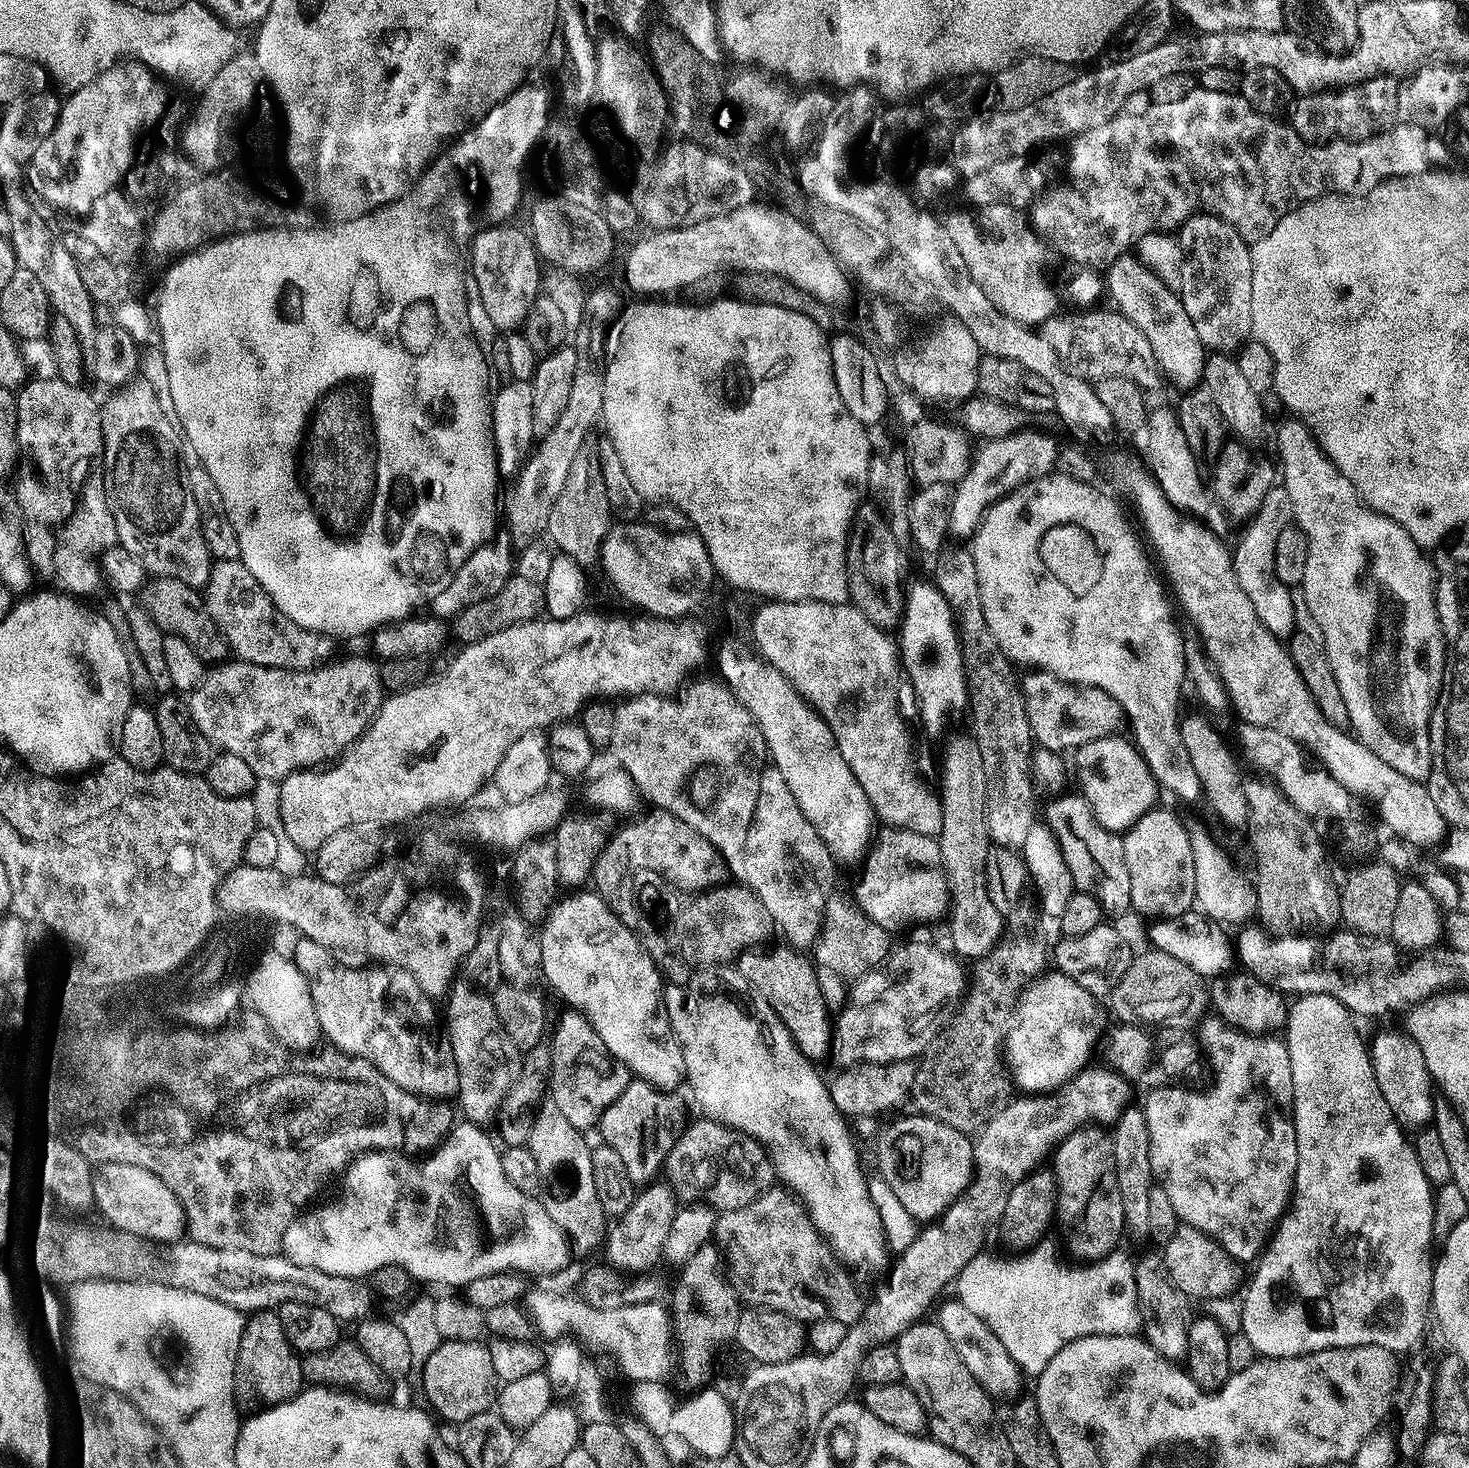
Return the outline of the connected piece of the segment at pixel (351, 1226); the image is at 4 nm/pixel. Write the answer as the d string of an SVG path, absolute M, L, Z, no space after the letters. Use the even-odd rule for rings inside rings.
M471 1122L453 1123L451 1132L444 1137L439 1147L427 1158L424 1158L429 1158L429 1160L420 1158L407 1160L406 1157L400 1156L404 1154L396 1150L390 1152L377 1150L357 1156L343 1173L344 1193L340 1196L340 1204L332 1204L329 1208L313 1207L303 1214L297 1215L296 1220L290 1222L290 1226L286 1226L282 1254L286 1259L298 1266L310 1266L311 1268L323 1270L326 1274L355 1276L357 1278L371 1277L374 1270L382 1270L382 1266L397 1264L405 1268L412 1275L413 1281L420 1282L420 1280L425 1280L428 1284L445 1284L448 1287L445 1289L448 1290L463 1289L470 1282L474 1282L474 1278L486 1278L486 1274L498 1274L499 1272L510 1271L521 1274L562 1271L568 1264L568 1252L570 1253L570 1242L568 1238L564 1235L563 1230L552 1221L550 1214L544 1209L543 1203L537 1197L522 1194L522 1190L516 1189L510 1182L510 1178L506 1178L506 1170L502 1170L502 1162L500 1161L502 1155L501 1149L498 1147L497 1141L491 1135L488 1137L484 1131L485 1129L479 1124Z

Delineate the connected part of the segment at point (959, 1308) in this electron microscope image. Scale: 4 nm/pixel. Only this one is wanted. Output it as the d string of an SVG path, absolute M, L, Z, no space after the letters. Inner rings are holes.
M955 1298L943 1300L939 1301L938 1307L935 1309L937 1312L934 1316L934 1323L940 1327L942 1334L946 1334L946 1338L950 1340L950 1346L954 1346L958 1358L962 1358L962 1366L966 1366L966 1370L970 1370L970 1374L975 1378L977 1384L982 1385L988 1391L989 1396L993 1398L1015 1397L1017 1395L1015 1392L1020 1388L1022 1373L1010 1356L1006 1354L1006 1348L1002 1346L1002 1342L998 1342L998 1338L994 1338L994 1334L986 1326L986 1322L982 1322L982 1318L978 1318L978 1314L973 1314L969 1308L962 1306L960 1300Z

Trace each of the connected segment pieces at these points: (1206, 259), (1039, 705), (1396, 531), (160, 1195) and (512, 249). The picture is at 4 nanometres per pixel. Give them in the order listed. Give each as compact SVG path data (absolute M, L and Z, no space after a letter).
M1196 213L1180 225L1176 237L1181 248L1179 297L1205 349L1235 353L1251 337L1250 299L1253 262L1249 243L1229 223L1208 213Z
M1039 670L1025 671L1019 681L1032 739L1045 752L1071 753L1088 742L1113 735L1117 731L1116 727L1122 724L1120 707L1114 698L1102 690L1067 684L1054 674Z
M1287 418L1276 428L1276 452L1280 455L1280 460L1278 459L1278 472L1282 477L1282 488L1284 484L1283 495L1286 497L1288 495L1288 500L1292 503L1292 516L1294 519L1295 527L1299 528L1303 533L1306 540L1306 570L1304 571L1304 583L1302 585L1302 591L1304 591L1304 604L1308 607L1308 612L1312 615L1312 620L1314 623L1320 627L1320 636L1324 639L1324 648L1322 644L1322 652L1328 655L1328 664L1332 667L1332 676L1336 679L1336 688L1340 693L1338 693L1338 699L1342 702L1346 702L1346 710L1348 711L1348 722L1351 731L1354 733L1356 739L1362 741L1366 747L1370 750L1374 750L1374 754L1378 754L1378 758L1382 758L1382 762L1386 762L1386 766L1394 766L1394 770L1398 770L1398 774L1406 774L1406 778L1411 780L1419 780L1421 782L1427 781L1428 775L1430 774L1430 766L1432 765L1432 751L1430 750L1430 734L1428 733L1428 723L1432 717L1432 705L1436 702L1436 693L1440 690L1440 679L1444 674L1444 637L1440 634L1440 623L1438 622L1438 614L1436 613L1436 586L1434 583L1434 564L1431 559L1428 560L1427 555L1422 554L1422 550L1415 542L1410 538L1410 534L1406 534L1406 530L1402 530L1402 526L1398 526L1393 520L1386 518L1385 516L1380 516L1373 508L1369 508L1363 500L1357 496L1354 486L1350 486L1350 482L1346 477L1339 472L1338 469L1332 465L1330 458L1322 449L1320 449L1320 443L1312 437L1312 432L1305 426L1301 420L1295 418Z
M118 1162L95 1165L92 1173L91 1203L129 1237L142 1236L146 1240L161 1240L165 1246L185 1235L184 1211L174 1193L160 1178L142 1170L140 1166L126 1166Z
M497 226L483 228L471 237L472 270L470 276L478 284L478 298L482 298L482 306L490 322L501 333L507 334L523 325L530 306L541 295L540 267L542 261L536 255L532 238L523 227Z

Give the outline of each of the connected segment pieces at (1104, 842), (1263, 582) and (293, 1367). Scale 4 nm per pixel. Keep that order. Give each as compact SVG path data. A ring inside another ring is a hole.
M1080 794L1075 796L1060 796L1057 800L1052 800L1048 804L1048 809L1043 809L1043 823L1052 831L1054 838L1065 859L1066 866L1070 870L1070 878L1075 891L1090 894L1103 906L1105 913L1109 917L1120 916L1125 911L1131 909L1130 902L1130 873L1126 870L1126 858L1124 857L1124 838L1121 833L1111 832L1106 827L1099 824L1098 819L1092 813L1091 806Z
M1273 494L1265 498L1255 516L1243 525L1244 533L1236 540L1236 548L1231 549L1233 574L1238 580L1246 598L1250 598L1250 606L1254 606L1254 614L1277 638L1285 638L1292 632L1292 619L1296 616L1296 608L1292 605L1292 596L1285 587L1276 583L1276 575L1272 573L1274 564L1274 546L1278 546L1278 534L1282 527L1280 521L1279 495Z
M265 1310L247 1317L240 1339L238 1380L261 1400L261 1405L271 1406L293 1400L305 1387L304 1365L292 1343L286 1336L279 1311Z

